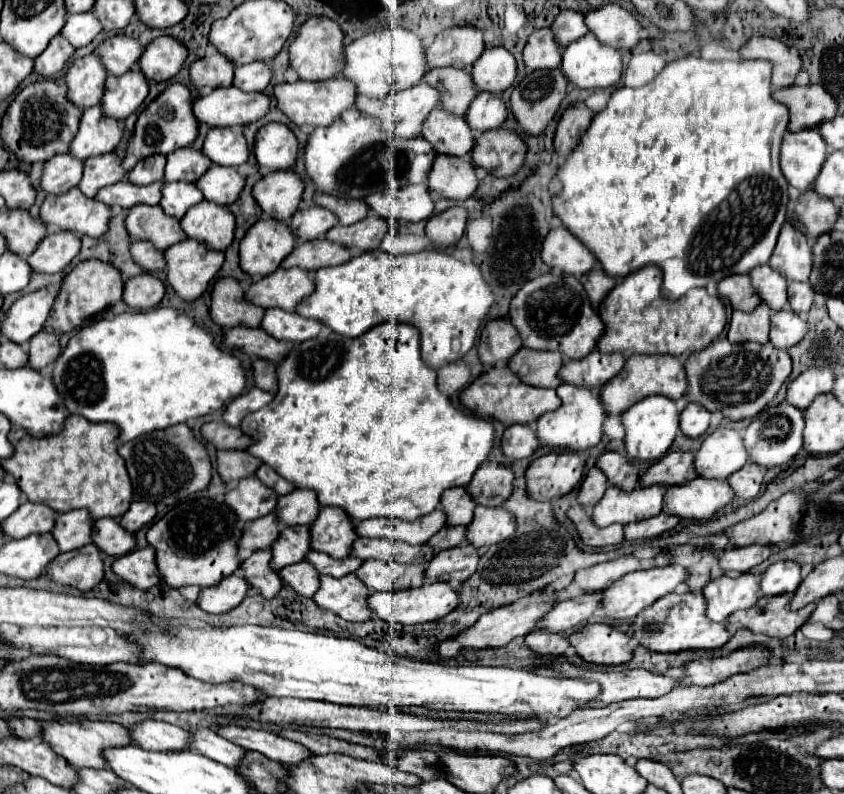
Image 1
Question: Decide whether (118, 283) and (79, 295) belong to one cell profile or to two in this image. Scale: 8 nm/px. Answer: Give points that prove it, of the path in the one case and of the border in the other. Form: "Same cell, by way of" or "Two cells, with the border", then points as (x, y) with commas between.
Same cell, by way of (82, 293)

